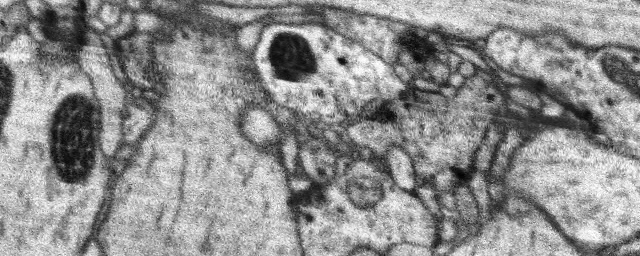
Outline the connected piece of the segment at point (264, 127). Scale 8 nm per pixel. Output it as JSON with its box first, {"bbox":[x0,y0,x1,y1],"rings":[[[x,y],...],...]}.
{"bbox":[244,107,282,146],"rings":[[[252,107],[246,115],[244,115],[244,133],[248,133],[248,139],[258,143],[270,143],[270,146],[278,145],[278,138],[282,127],[278,121],[266,111]]]}

